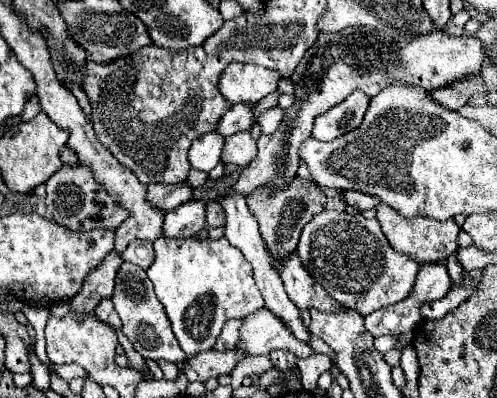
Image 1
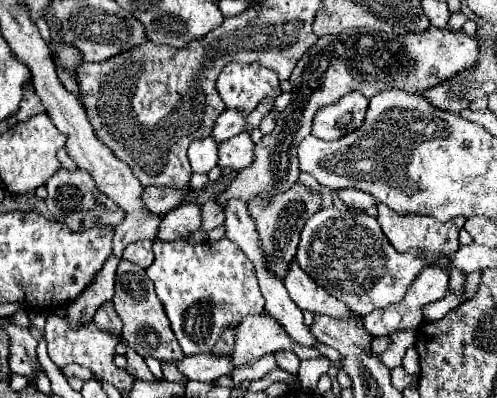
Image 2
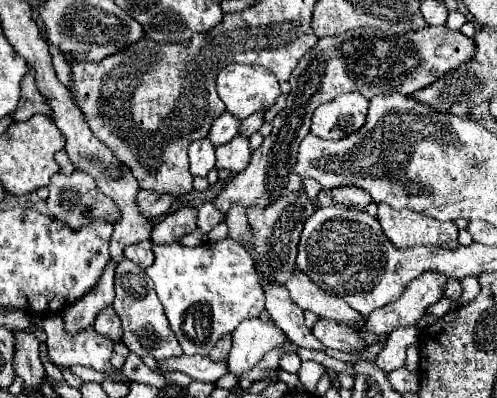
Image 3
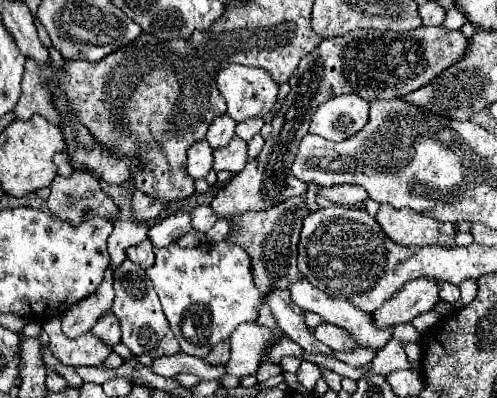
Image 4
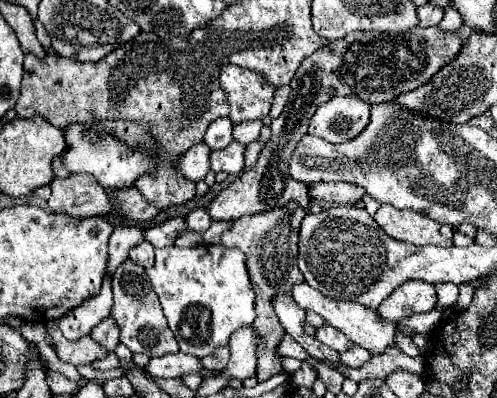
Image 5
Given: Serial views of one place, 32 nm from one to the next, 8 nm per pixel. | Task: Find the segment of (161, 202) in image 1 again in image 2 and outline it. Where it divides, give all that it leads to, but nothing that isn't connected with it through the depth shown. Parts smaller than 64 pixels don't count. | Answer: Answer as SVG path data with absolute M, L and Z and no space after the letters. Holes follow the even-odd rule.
M144 188L144 204L156 214L166 214L186 200L188 188Z

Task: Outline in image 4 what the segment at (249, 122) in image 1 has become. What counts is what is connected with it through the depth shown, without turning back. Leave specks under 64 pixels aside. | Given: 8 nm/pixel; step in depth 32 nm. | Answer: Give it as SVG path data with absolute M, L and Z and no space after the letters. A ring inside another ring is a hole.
M224 114L224 116L216 118L214 124L208 128L206 140L210 142L212 148L226 146L234 138L234 130L236 130L236 120L232 120L228 114Z

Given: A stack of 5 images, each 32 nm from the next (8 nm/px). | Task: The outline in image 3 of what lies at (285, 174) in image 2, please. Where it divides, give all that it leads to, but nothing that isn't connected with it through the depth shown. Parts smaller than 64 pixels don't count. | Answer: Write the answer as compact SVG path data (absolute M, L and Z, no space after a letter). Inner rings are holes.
M428 26L420 32L406 32L406 44L390 44L382 36L326 36L306 52L290 76L292 92L288 94L288 104L274 118L274 130L264 138L262 146L254 150L254 156L242 172L238 172L226 188L214 200L216 208L224 214L234 202L246 208L256 204L264 206L282 194L296 192L302 188L300 176L294 172L296 150L302 138L310 132L312 114L318 106L336 100L346 92L360 92L366 100L384 92L418 92L456 68L464 66L476 56L474 38L454 32L446 26Z

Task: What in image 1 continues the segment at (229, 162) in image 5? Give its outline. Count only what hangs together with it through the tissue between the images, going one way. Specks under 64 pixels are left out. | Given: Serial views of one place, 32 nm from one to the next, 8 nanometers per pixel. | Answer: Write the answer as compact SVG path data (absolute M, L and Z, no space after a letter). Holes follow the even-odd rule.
M250 130L236 132L226 138L222 162L224 164L236 164L236 166L248 166L256 156L256 140L252 138Z

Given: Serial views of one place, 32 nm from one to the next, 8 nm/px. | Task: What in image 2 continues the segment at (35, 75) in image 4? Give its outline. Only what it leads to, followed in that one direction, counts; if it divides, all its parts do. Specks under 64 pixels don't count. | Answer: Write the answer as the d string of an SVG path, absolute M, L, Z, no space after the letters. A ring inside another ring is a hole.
M28 88L28 92L24 94L24 104L22 104L20 112L14 116L14 120L26 122L26 120L30 120L32 116L36 116L36 114L40 114L40 112L44 112L44 106L40 104L40 98L36 96L34 88Z

